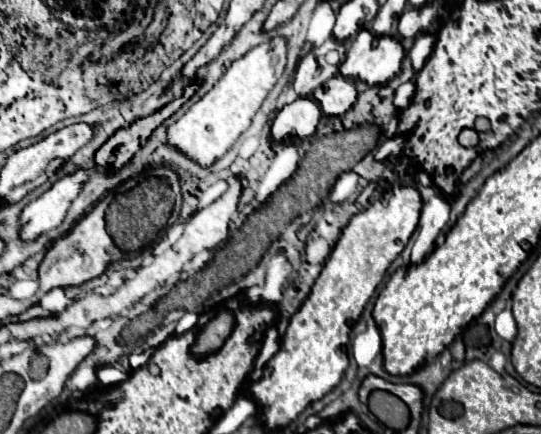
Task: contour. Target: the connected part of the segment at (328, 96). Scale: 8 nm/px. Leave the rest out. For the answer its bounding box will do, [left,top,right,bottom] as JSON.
[313,77,357,115]

